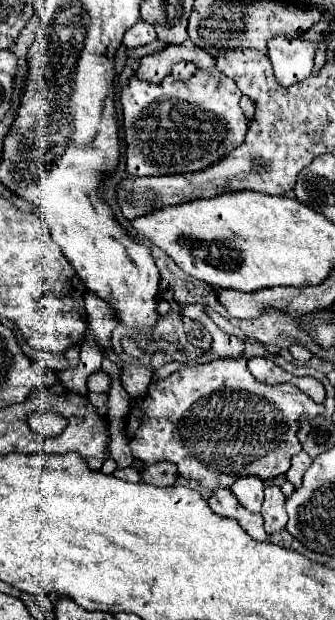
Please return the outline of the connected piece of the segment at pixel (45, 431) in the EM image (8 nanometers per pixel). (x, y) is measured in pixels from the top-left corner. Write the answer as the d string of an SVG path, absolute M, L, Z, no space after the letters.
M39 411L29 419L29 425L43 437L55 437L65 429L67 421L57 411Z

